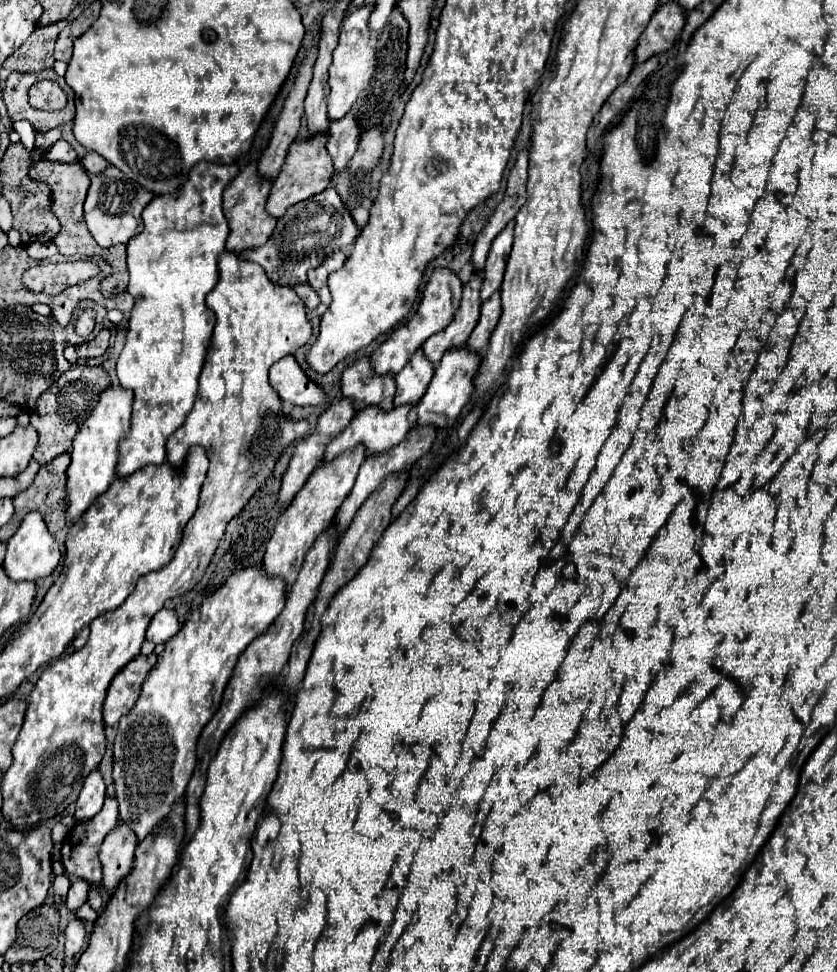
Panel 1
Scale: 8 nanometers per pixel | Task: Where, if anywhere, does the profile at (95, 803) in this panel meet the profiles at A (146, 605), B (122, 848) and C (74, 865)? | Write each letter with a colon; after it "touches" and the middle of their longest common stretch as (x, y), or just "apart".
A: touches (83, 782)
B: apart
C: touches (95, 814)

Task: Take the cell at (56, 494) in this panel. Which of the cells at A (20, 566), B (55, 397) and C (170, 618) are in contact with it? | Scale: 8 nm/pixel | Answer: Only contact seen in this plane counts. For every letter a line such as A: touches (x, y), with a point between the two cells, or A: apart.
A: touches (42, 518)
B: touches (55, 458)
C: apart

